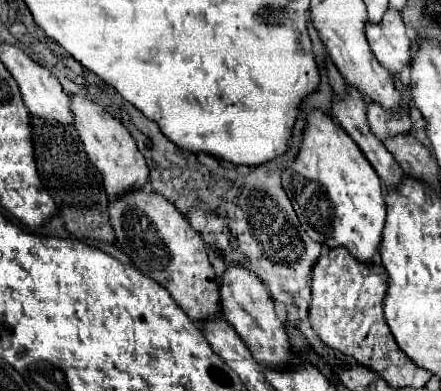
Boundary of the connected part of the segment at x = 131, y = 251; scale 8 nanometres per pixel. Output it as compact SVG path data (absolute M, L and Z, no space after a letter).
M135 189L117 201L109 203L111 225L117 235L117 247L131 259L131 263L163 285L181 309L195 321L203 323L211 317L221 317L219 285L207 247L197 231L191 229L187 219L159 193L145 193Z

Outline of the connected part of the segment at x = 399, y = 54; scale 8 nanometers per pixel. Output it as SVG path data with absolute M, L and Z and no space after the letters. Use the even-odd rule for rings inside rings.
M387 9L379 25L367 25L367 41L375 59L391 73L401 73L411 63L413 43L407 37L405 23L395 9Z

